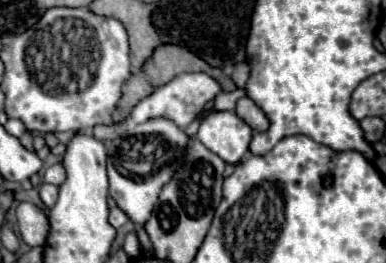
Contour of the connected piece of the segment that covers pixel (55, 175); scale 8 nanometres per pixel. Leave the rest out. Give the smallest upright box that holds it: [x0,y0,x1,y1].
[43,162,67,184]

